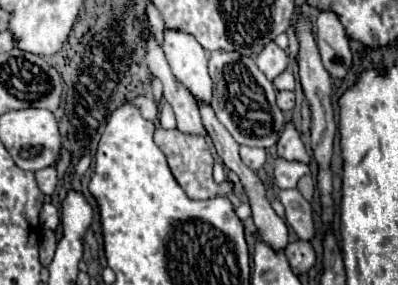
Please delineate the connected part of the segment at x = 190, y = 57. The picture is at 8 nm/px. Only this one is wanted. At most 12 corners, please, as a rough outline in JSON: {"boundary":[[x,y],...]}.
{"boundary":[[164,29],[162,49],[178,81],[210,101],[208,53],[182,29]]}

